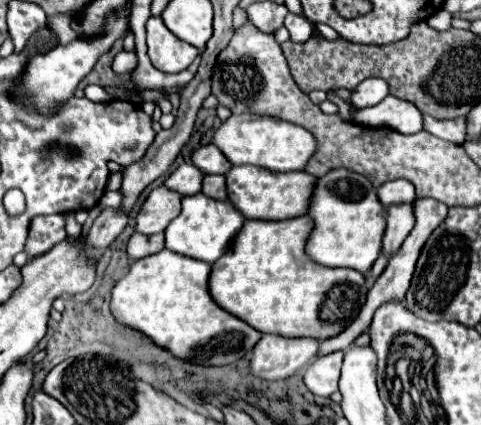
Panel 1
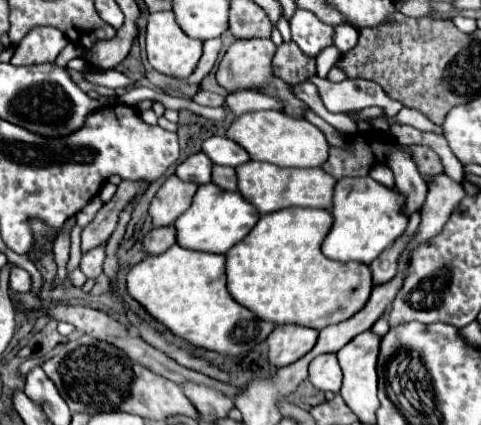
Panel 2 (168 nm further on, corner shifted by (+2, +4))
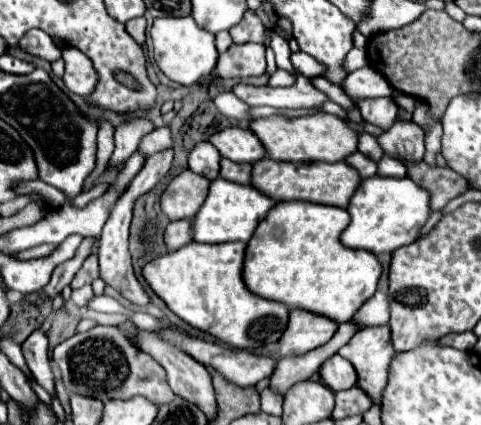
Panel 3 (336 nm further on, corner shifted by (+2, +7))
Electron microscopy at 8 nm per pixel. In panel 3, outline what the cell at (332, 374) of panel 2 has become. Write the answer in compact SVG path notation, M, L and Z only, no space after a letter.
M334 354L330 360L326 360L322 364L320 376L322 376L322 382L328 388L332 388L334 392L350 390L358 382L358 376L354 372L354 366L348 360L344 360L342 356L338 356L338 354Z

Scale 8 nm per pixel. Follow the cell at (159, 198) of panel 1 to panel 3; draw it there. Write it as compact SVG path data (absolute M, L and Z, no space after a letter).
M184 170L162 194L162 210L170 220L194 218L208 196L210 180L206 176Z

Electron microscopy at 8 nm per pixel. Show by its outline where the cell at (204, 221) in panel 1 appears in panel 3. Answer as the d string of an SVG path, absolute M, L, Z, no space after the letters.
M216 178L210 184L210 194L202 208L198 210L194 218L194 240L206 242L206 244L220 244L220 242L248 242L256 230L256 226L266 218L266 214L276 206L278 202L266 194L260 194L252 186L240 186L232 184L230 180Z

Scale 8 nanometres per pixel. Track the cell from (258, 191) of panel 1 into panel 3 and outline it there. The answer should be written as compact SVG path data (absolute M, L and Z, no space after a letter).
M262 158L254 164L254 172L252 172L252 186L264 192L266 196L272 196L274 200L308 200L308 202L330 204L338 208L348 206L350 196L358 186L358 180L362 180L358 170L346 162L294 164L294 162L278 162L278 160Z

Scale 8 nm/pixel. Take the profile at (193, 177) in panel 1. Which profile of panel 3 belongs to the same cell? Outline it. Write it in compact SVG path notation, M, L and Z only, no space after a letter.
M200 142L192 152L190 152L190 170L202 176L208 176L210 180L218 178L220 170L220 152L210 144L210 142Z

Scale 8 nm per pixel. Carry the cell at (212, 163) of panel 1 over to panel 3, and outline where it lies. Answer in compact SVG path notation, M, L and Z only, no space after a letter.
M238 126L226 128L214 134L210 142L220 150L224 158L230 158L234 162L254 164L256 160L266 156L266 148L262 148L260 140L248 128L238 128Z

